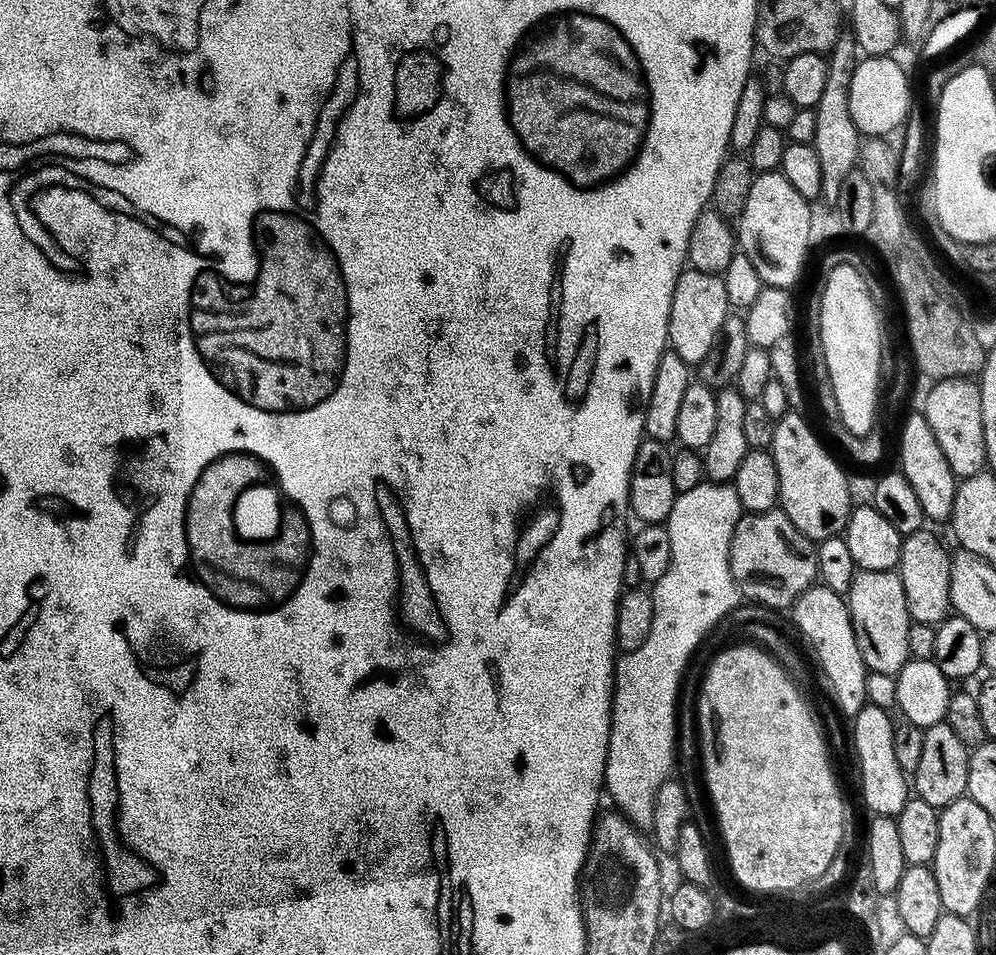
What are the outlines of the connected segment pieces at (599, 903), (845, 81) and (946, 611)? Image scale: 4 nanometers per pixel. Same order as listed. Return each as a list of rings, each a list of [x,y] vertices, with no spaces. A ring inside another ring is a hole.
[[[611,810],[601,813],[596,820],[592,831],[591,846],[588,848],[588,857],[584,861],[584,868],[578,881],[578,891],[581,896],[583,914],[588,908],[624,908],[636,888],[636,872],[628,864],[624,864],[618,856],[651,856],[655,853],[652,844],[648,844],[645,836],[635,825],[629,823],[619,811]]]
[[[841,34],[836,40],[830,55],[827,57],[828,73],[826,86],[822,90],[822,98],[816,103],[818,123],[814,125],[814,138],[811,145],[818,154],[818,163],[822,166],[823,203],[835,205],[838,190],[842,190],[842,182],[846,182],[846,174],[857,171],[862,145],[862,134],[854,126],[854,118],[850,118],[850,78],[854,78],[854,70],[858,63],[856,39],[850,34]]]
[[[921,530],[903,537],[900,545],[900,563],[898,571],[902,578],[902,586],[906,590],[906,602],[912,615],[913,621],[918,624],[930,624],[938,626],[950,615],[950,574],[952,573],[952,562],[949,549],[940,545],[940,540],[929,530]]]

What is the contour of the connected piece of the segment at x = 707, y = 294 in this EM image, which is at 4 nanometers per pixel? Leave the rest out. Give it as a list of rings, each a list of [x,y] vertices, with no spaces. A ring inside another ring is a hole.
[[[691,266],[685,267],[674,286],[670,302],[668,344],[671,351],[676,352],[678,358],[682,358],[682,362],[690,366],[702,363],[711,352],[713,355],[729,313],[730,305],[726,298],[723,275],[703,272]]]

